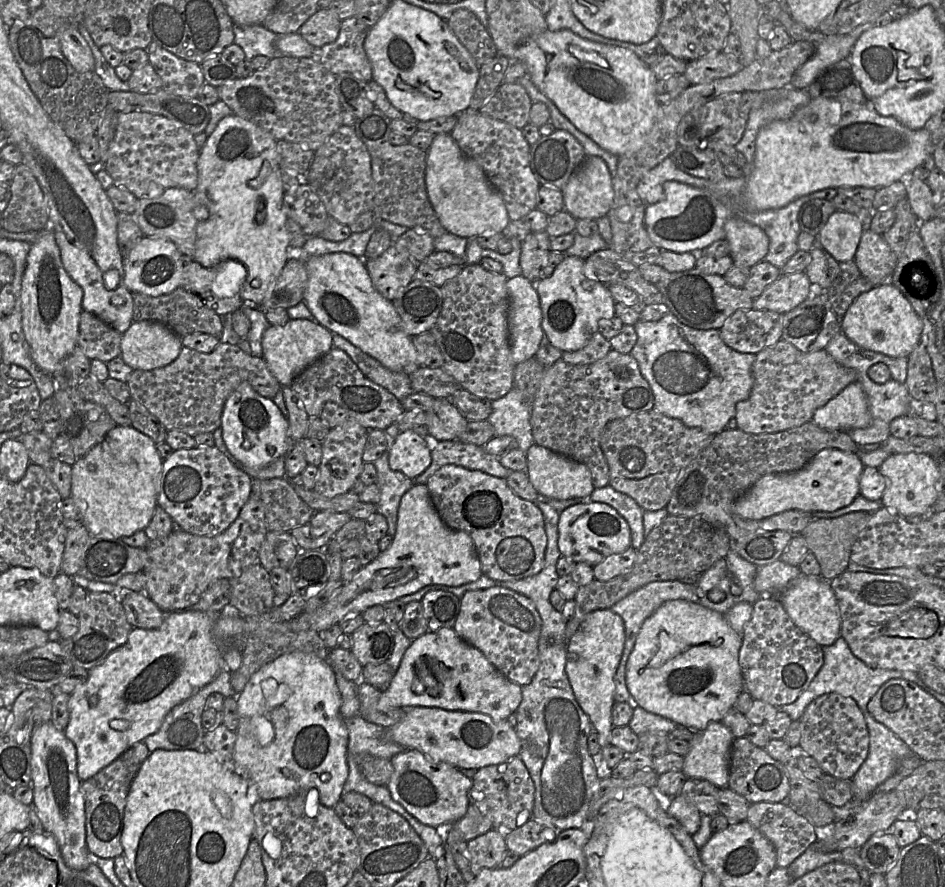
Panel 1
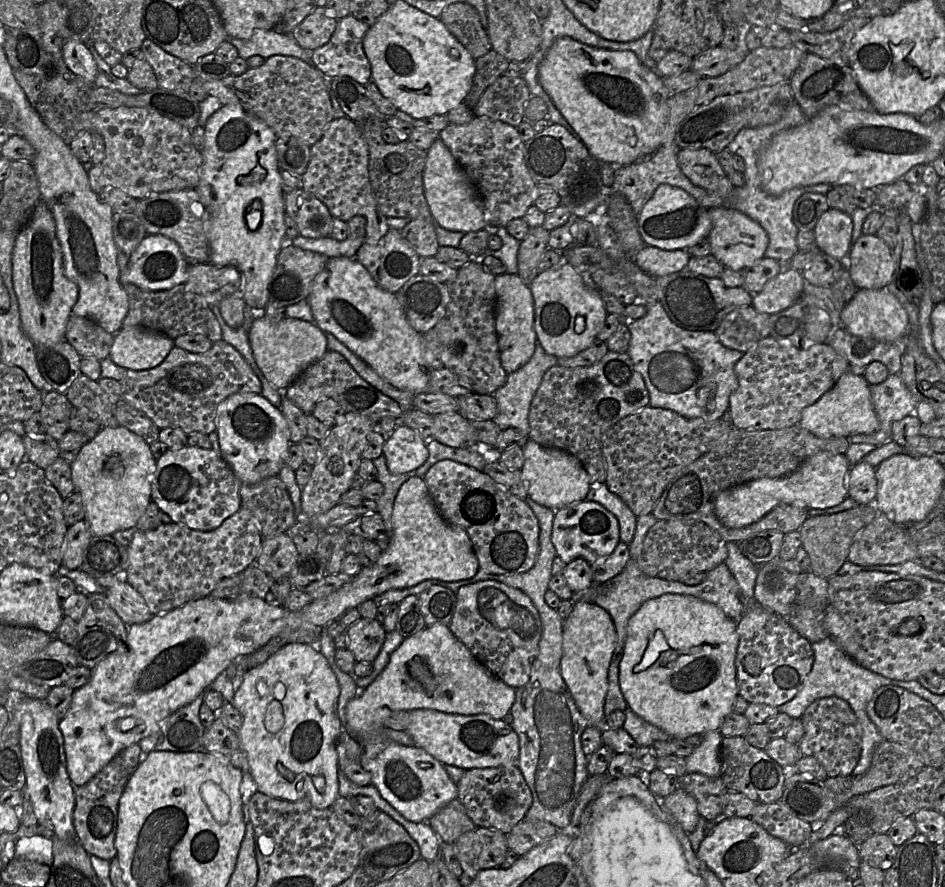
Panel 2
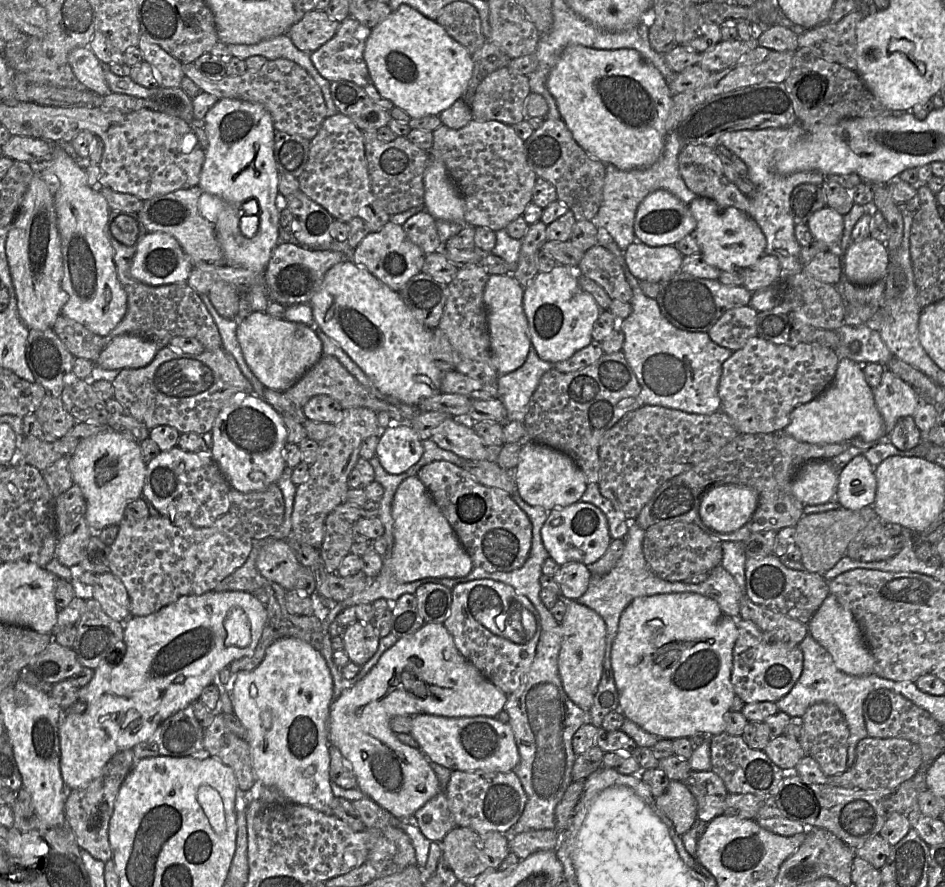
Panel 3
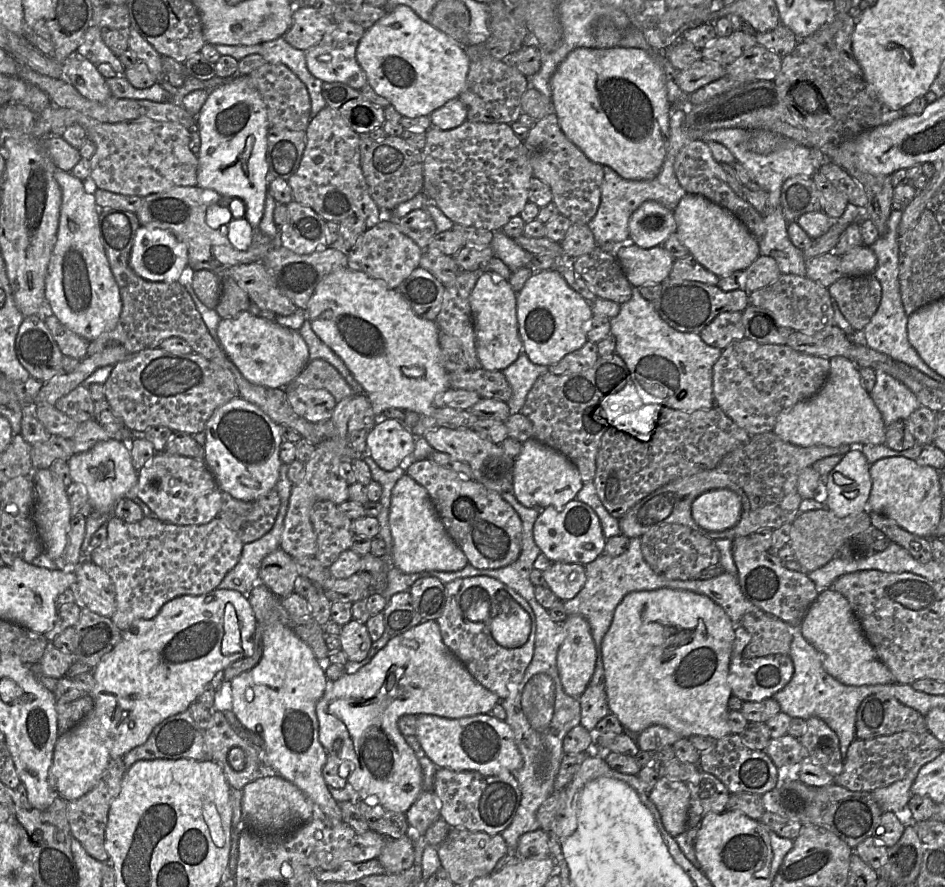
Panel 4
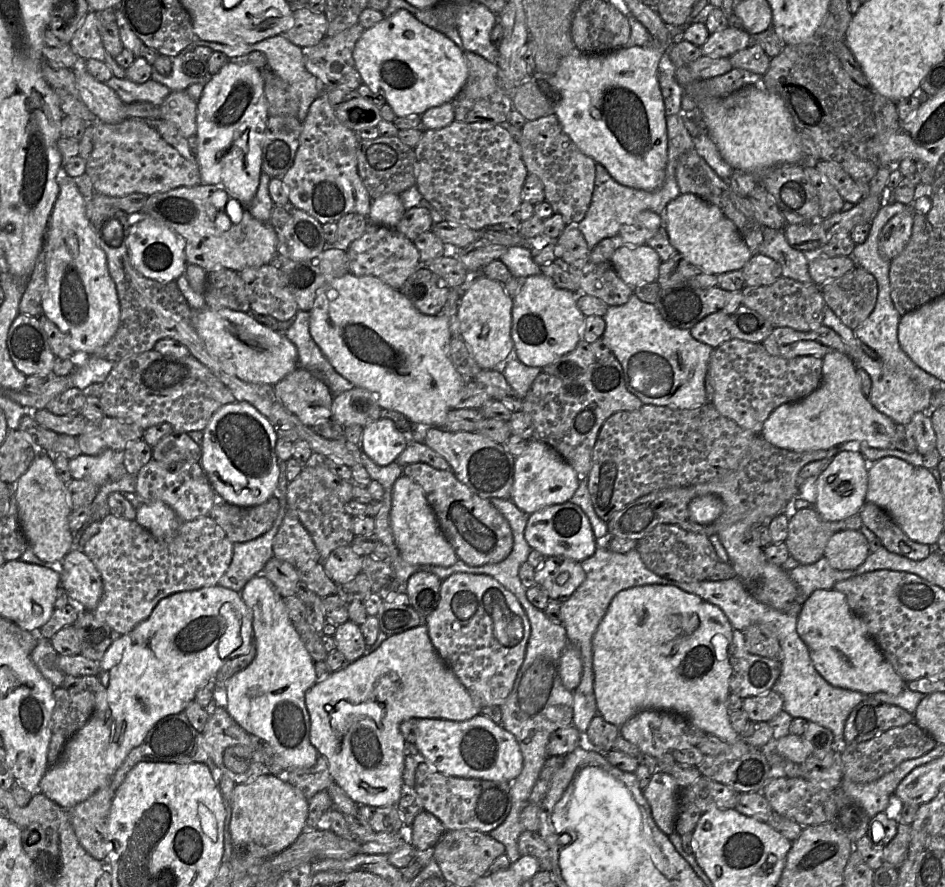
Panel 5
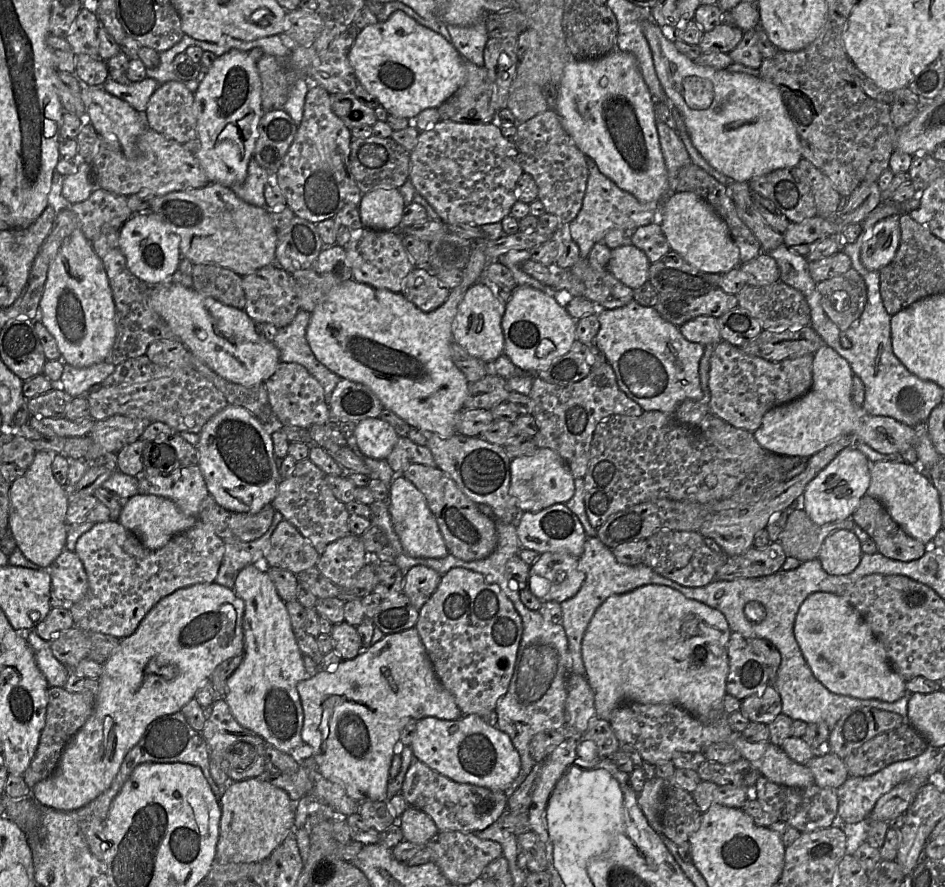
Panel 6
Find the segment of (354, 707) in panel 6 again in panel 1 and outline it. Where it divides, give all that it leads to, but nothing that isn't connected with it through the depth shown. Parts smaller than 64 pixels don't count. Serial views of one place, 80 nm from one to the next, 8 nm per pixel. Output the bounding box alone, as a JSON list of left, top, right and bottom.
[379,628,522,829]

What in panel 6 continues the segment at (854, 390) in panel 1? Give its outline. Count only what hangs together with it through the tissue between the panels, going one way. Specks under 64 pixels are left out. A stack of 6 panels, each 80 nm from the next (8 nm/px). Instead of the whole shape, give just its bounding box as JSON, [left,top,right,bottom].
[753,345,915,459]

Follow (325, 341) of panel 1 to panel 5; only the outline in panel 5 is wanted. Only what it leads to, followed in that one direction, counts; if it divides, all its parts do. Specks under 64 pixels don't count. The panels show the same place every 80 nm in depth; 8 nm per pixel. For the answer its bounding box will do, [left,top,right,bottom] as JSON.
[195,306,298,385]

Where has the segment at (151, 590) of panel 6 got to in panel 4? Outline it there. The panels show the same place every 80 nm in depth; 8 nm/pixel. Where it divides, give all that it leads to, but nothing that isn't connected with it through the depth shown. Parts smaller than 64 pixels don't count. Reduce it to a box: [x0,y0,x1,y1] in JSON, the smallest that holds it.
[90,515,244,632]

